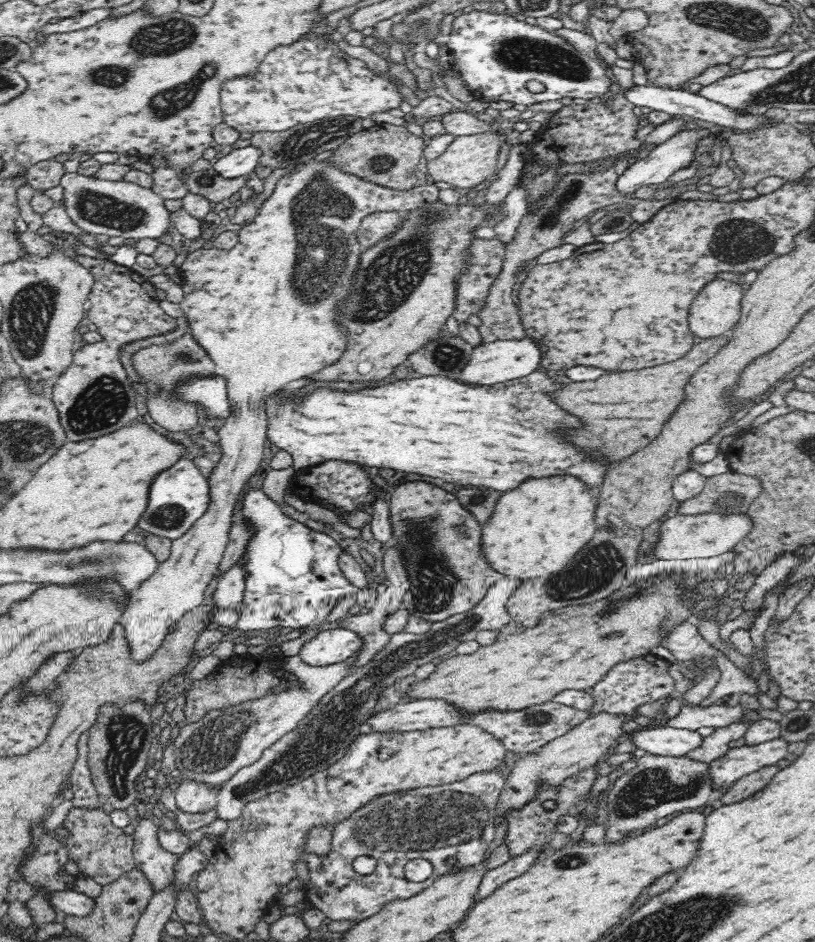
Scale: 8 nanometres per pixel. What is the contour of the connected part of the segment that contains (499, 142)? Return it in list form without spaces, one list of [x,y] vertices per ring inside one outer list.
[[[490,130],[480,132],[480,134],[469,134],[468,136],[457,136],[454,142],[447,147],[447,149],[436,158],[428,160],[427,169],[428,177],[438,182],[448,182],[452,188],[459,191],[467,192],[468,189],[484,183],[488,176],[496,174],[496,162],[500,159],[500,152],[503,152],[505,144],[503,143],[503,136],[497,131],[492,133]]]

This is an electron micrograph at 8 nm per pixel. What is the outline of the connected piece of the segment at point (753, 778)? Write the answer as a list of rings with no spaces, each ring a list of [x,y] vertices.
[[[776,765],[765,766],[756,772],[743,776],[724,791],[724,794],[720,797],[719,804],[734,804],[748,798],[748,796],[752,796],[758,790],[762,790],[766,784],[770,784],[770,780],[774,778],[774,774],[778,770],[779,768]]]

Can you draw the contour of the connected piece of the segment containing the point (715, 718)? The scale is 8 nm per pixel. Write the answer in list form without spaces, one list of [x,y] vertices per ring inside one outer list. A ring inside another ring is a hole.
[[[686,702],[680,705],[679,712],[674,717],[666,717],[666,722],[662,726],[668,726],[677,729],[688,729],[691,731],[697,731],[702,726],[714,726],[714,728],[720,728],[722,726],[728,726],[730,722],[736,722],[742,718],[742,706],[732,702],[731,705],[726,703],[713,703],[707,706],[701,704],[692,704]]]

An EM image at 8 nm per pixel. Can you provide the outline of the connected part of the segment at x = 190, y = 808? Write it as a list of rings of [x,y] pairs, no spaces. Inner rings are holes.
[[[182,781],[175,790],[176,809],[182,813],[208,812],[217,805],[218,789],[210,789],[206,783]]]

